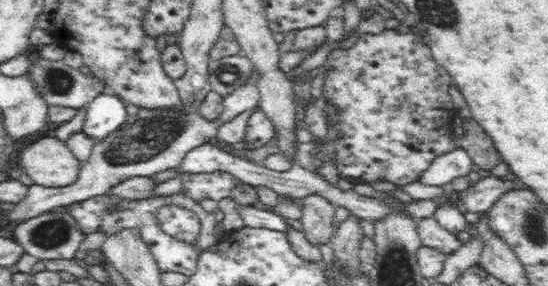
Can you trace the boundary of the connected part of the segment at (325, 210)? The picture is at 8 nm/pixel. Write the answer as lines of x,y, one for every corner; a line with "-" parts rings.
310,194
303,199
301,208
305,239
314,246
328,244
335,233
332,221
338,206
318,194

